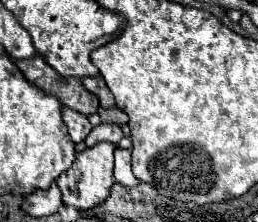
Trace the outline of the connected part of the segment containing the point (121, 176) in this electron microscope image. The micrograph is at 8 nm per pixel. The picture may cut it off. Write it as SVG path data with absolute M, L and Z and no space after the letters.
M115 149L115 181L121 185L135 187L139 181L131 171L131 151L129 149Z

